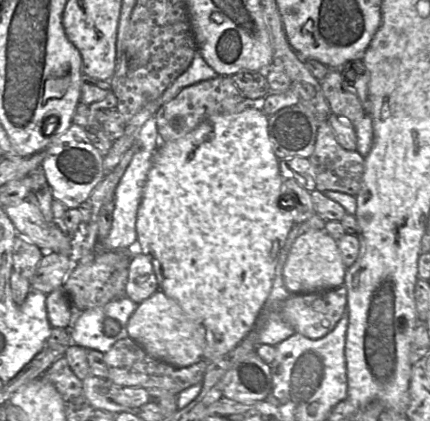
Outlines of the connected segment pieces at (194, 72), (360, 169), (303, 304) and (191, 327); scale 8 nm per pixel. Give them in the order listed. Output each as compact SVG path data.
M197 50L189 67L163 92L160 97L160 104L169 102L187 86L215 78L217 76L218 74L215 70L206 63L199 50Z
M319 122L315 148L309 160L313 166L316 189L318 191L338 191L351 196L356 196L361 188L364 173L364 157L356 150L344 149L336 140L333 130L328 122Z
M342 286L312 293L291 294L281 307L282 319L291 325L296 333L310 339L319 339L331 332L347 310L347 289Z
M159 289L138 304L126 327L128 337L157 360L176 367L187 367L203 359L204 329L194 323L174 299Z

